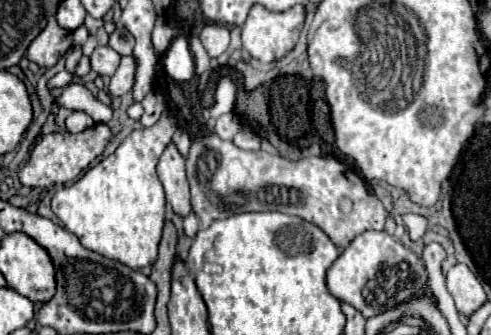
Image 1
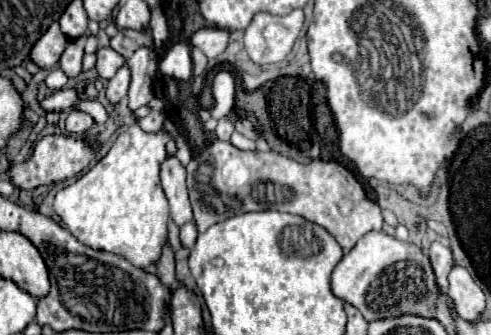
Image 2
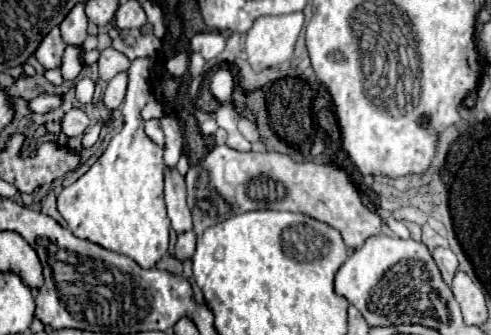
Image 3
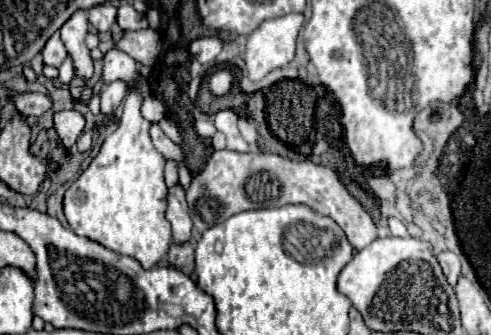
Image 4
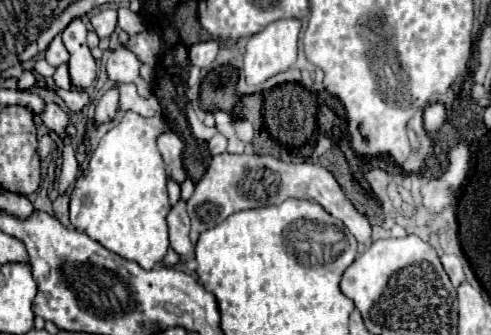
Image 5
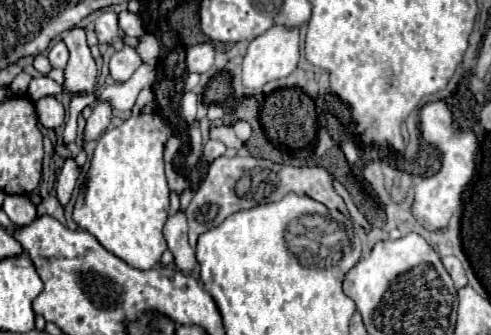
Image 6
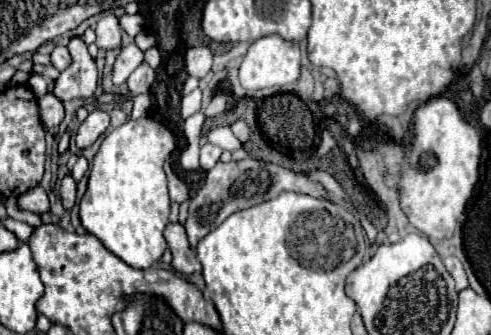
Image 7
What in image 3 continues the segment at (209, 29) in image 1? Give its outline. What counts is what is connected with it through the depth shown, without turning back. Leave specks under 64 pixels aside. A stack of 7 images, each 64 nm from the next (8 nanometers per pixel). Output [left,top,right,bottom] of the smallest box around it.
[190,32,226,60]

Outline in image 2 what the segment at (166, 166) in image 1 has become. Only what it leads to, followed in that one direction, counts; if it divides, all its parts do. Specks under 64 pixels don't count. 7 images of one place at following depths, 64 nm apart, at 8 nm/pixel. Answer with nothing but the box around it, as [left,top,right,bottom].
[160,156,192,226]

